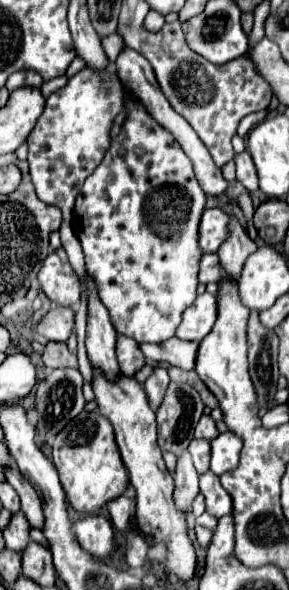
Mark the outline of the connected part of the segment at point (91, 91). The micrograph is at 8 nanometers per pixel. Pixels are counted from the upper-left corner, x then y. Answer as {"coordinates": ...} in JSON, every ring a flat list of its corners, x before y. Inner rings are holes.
{"coordinates":[[83,68,77,72,69,82,53,92,45,100,45,110,39,116,33,132,27,138,29,146,29,174,35,186,35,192,39,200,53,204,61,208,63,212,63,224,61,224,61,242,63,250,69,256,69,262,73,270,77,272,81,280,81,298,76,307,75,330,77,333,78,347,77,357,79,371,85,383,92,385,92,370,85,347,86,325,87,325,87,270,83,262,83,250,81,244,71,228,71,218,73,218,73,204,75,196,79,194,85,178,97,168,97,164,103,160,103,154,109,148,109,128,113,124,113,118,123,110,123,88,119,80,111,74,97,74,89,68],[99,78,105,78,105,90,99,84]]}

